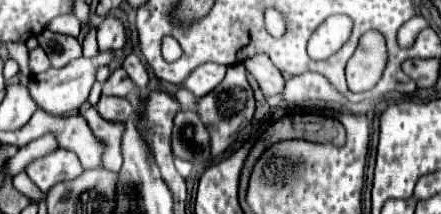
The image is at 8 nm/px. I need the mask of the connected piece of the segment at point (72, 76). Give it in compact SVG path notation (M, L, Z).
M112 51L108 53L98 53L96 57L92 59L86 59L86 57L80 57L76 61L72 61L70 65L62 67L62 69L48 69L44 73L40 73L40 79L30 79L28 81L28 91L30 91L30 97L36 101L38 109L50 113L50 115L66 115L66 113L72 113L76 111L86 99L88 99L88 93L90 93L90 87L94 83L94 75L96 75L96 69L100 65L108 65L112 61Z

